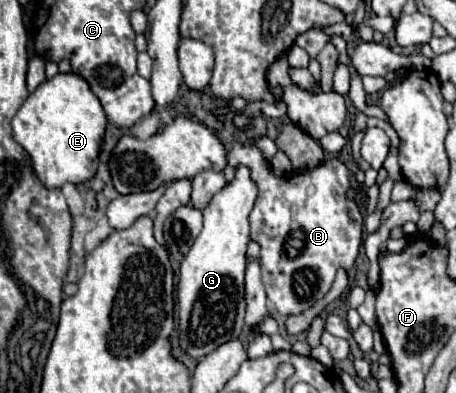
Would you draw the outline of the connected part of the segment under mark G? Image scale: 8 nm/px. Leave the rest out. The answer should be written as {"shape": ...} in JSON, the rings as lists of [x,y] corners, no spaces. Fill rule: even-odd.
{"shape":[[[235,170],[235,180],[213,196],[203,210],[203,230],[179,268],[179,348],[191,358],[203,358],[221,344],[243,336],[245,316],[245,250],[249,244],[249,212],[257,198],[257,186],[249,170]]]}

